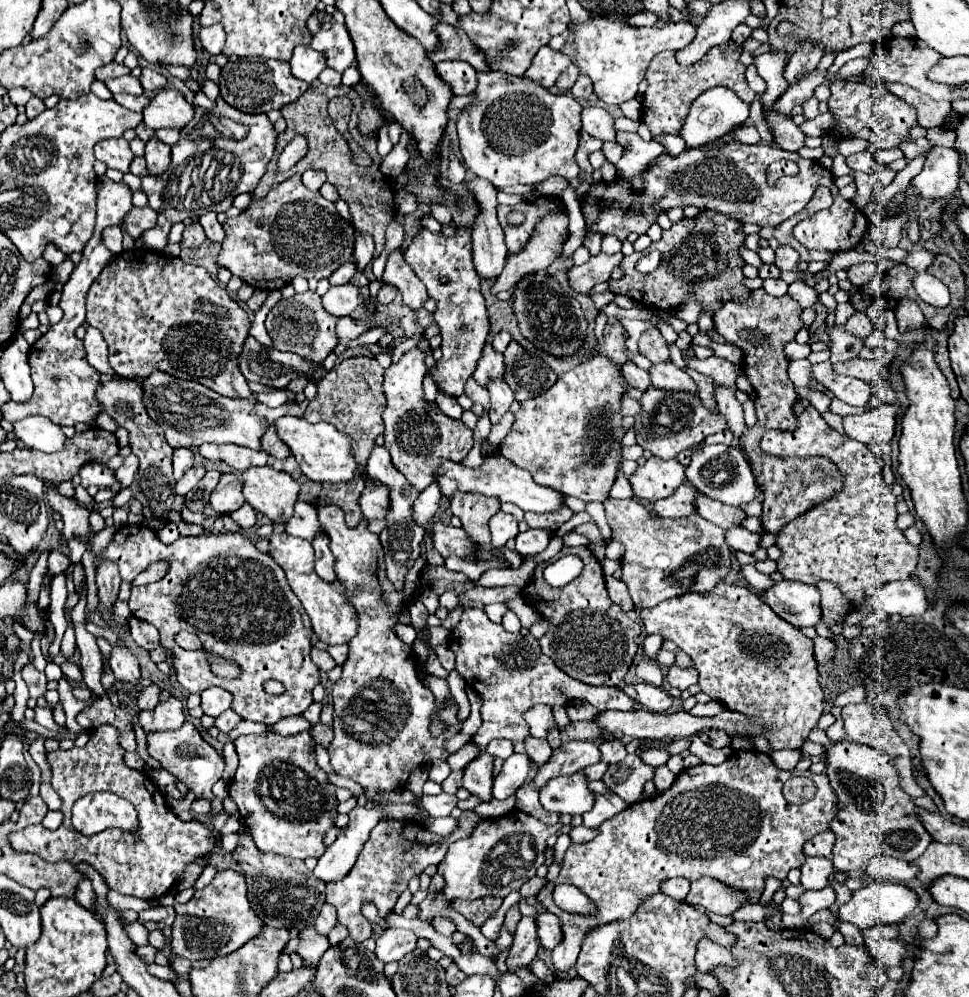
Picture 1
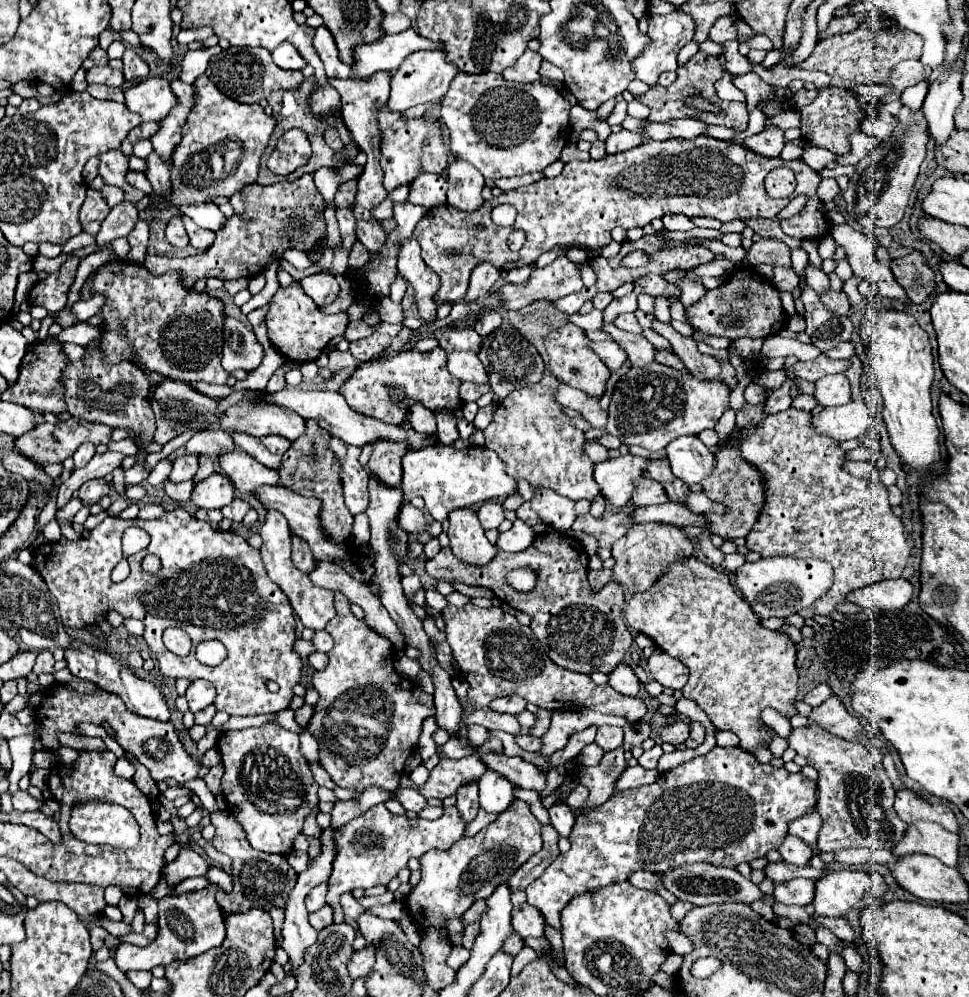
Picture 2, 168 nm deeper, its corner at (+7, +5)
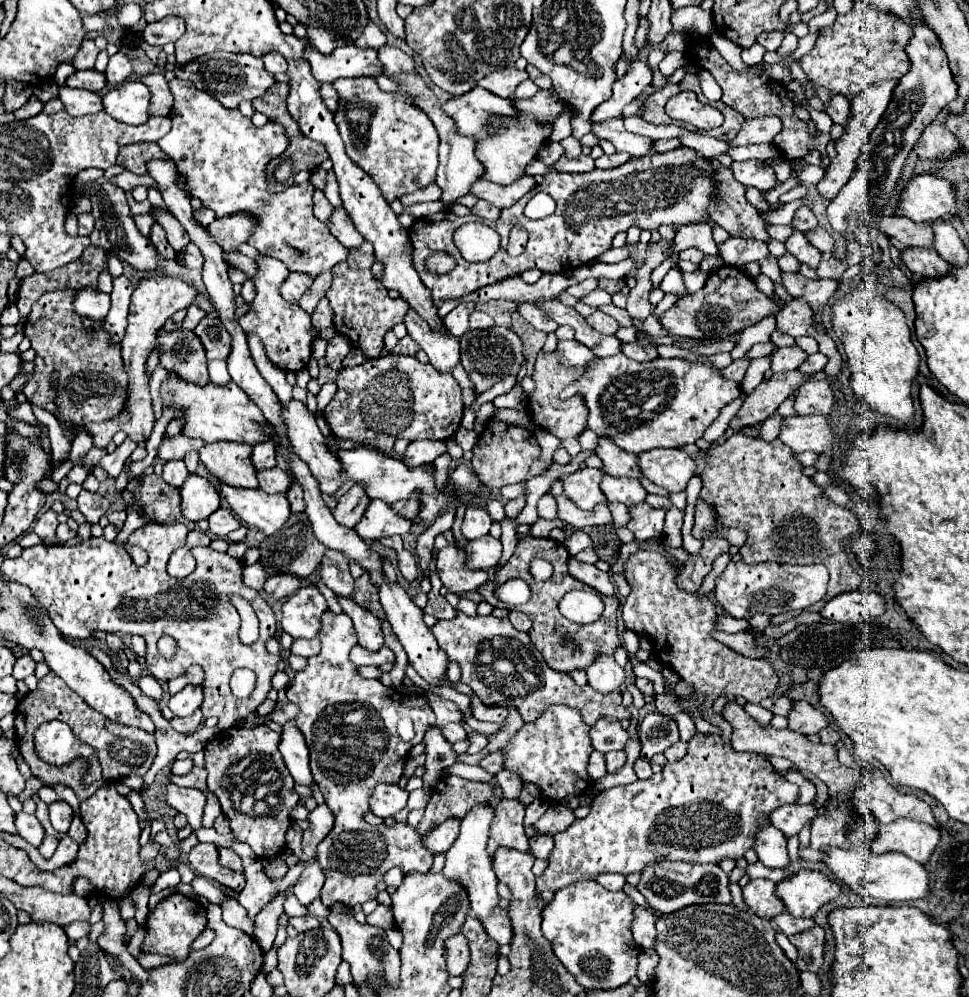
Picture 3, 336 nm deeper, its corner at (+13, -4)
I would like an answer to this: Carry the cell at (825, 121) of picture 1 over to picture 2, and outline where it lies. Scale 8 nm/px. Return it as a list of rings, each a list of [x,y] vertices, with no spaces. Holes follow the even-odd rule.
[[[786,110],[786,112],[780,112],[780,114],[772,116],[770,122],[776,124],[778,128],[782,128],[782,130],[798,128],[798,126],[800,126],[800,114],[798,114],[796,110]]]

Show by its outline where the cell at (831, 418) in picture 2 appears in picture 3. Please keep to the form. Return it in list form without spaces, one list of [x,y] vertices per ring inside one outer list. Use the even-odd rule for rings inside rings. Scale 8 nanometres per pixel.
[[[792,415],[782,421],[778,439],[792,451],[824,453],[832,447],[834,431],[828,425],[828,415]]]

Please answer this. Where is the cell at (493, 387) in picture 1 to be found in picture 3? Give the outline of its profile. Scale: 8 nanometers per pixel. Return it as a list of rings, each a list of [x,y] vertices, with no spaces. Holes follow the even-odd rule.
[[[410,309],[404,315],[404,325],[406,325],[408,335],[414,339],[414,343],[428,355],[430,365],[436,367],[438,371],[448,373],[460,361],[458,339],[446,333],[432,331],[430,325],[418,313],[414,313],[414,309]]]

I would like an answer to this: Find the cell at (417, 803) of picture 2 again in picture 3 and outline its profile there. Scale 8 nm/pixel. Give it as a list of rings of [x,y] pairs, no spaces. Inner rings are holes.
[[[378,783],[370,795],[370,811],[382,819],[394,817],[402,807],[406,807],[408,791],[396,783]]]

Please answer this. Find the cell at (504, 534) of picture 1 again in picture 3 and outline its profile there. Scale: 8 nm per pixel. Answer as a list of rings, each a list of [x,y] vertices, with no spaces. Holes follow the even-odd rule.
[[[470,507],[466,509],[466,515],[464,515],[464,523],[460,527],[462,531],[462,537],[464,539],[478,539],[482,535],[488,533],[490,529],[490,515],[486,509],[476,509],[476,507]]]

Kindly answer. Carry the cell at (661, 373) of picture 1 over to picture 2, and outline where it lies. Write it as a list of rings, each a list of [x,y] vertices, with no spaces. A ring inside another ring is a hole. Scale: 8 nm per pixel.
[[[606,324],[604,330],[610,332],[610,336],[624,348],[624,352],[628,354],[628,358],[632,360],[634,366],[648,366],[654,362],[656,346],[652,342],[648,342],[644,336],[624,332],[624,330],[616,328],[614,324]]]

